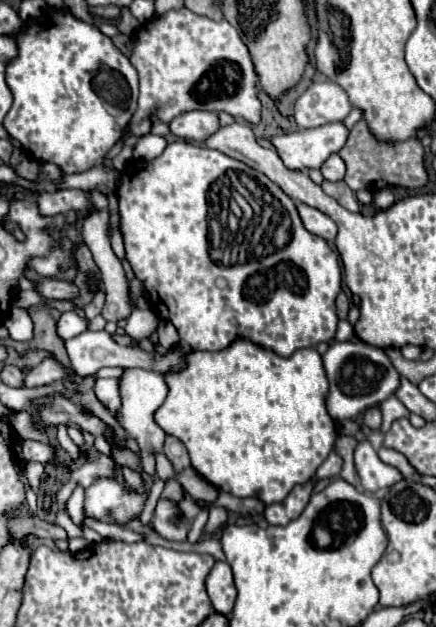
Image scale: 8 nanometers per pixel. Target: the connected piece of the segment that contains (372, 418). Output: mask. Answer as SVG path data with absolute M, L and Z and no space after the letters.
M377 407L367 409L367 411L363 413L363 423L365 423L369 429L377 431L377 429L381 427L381 411L379 411Z

